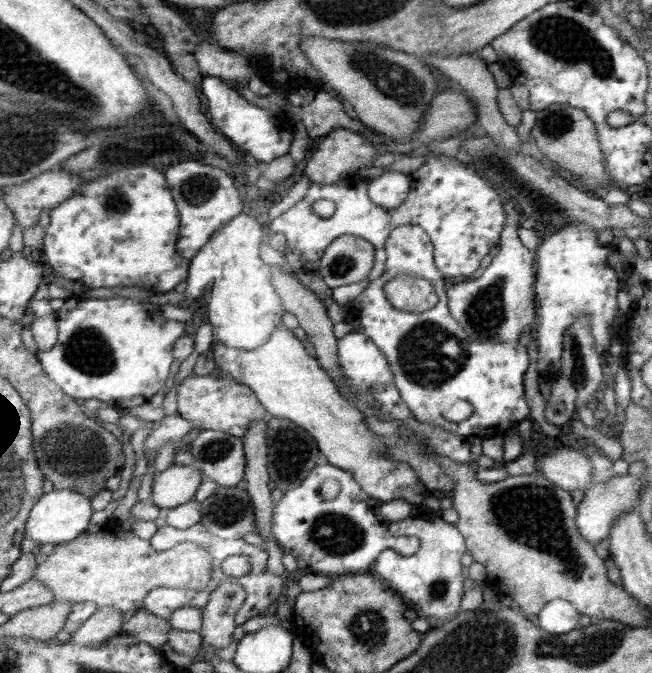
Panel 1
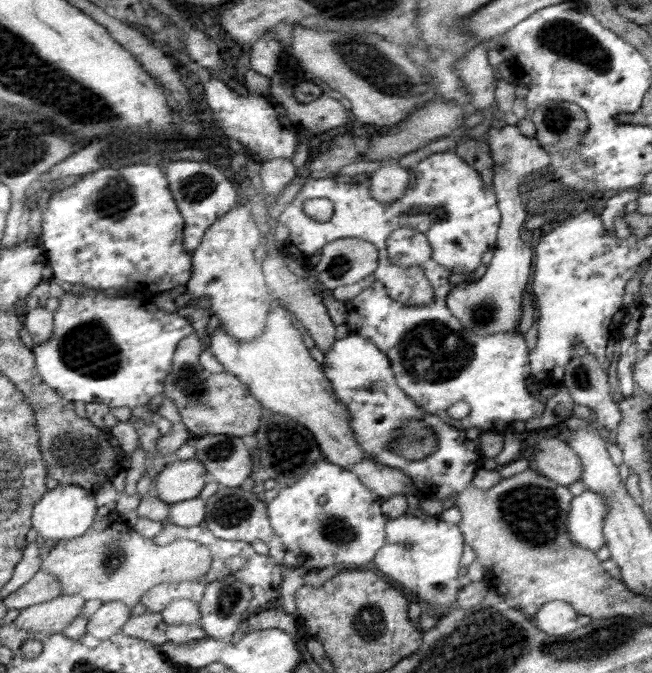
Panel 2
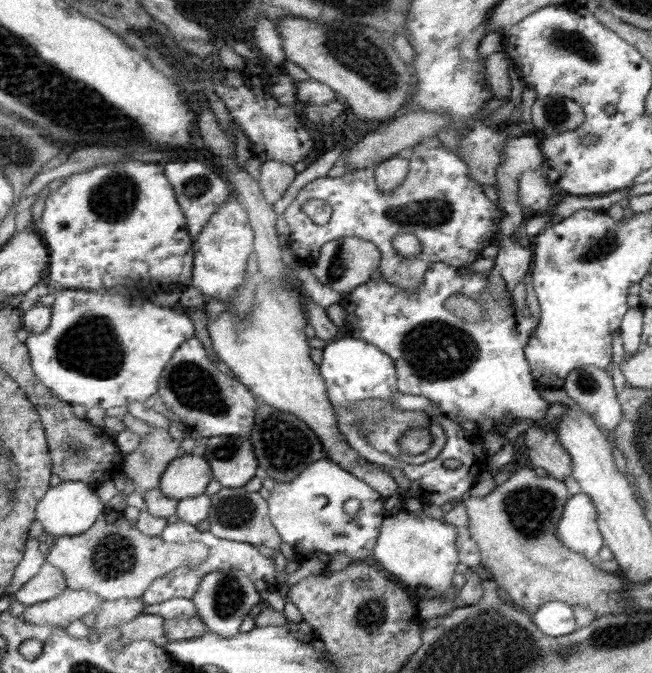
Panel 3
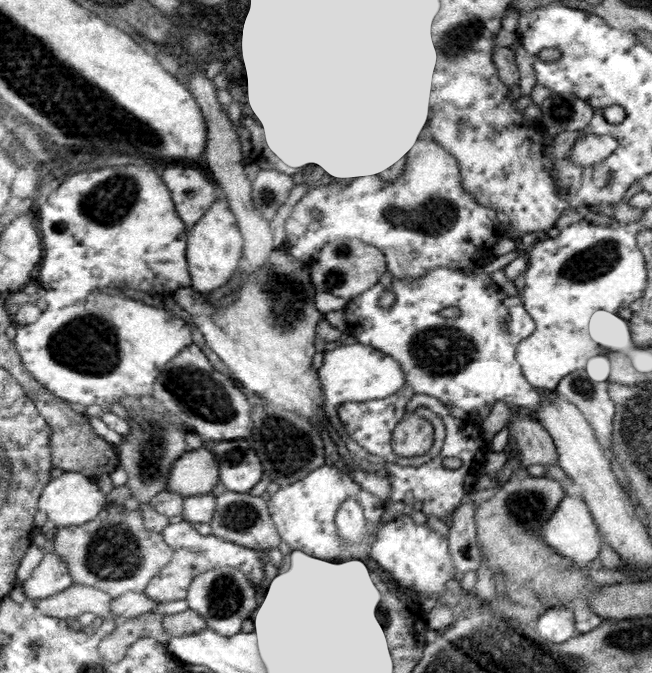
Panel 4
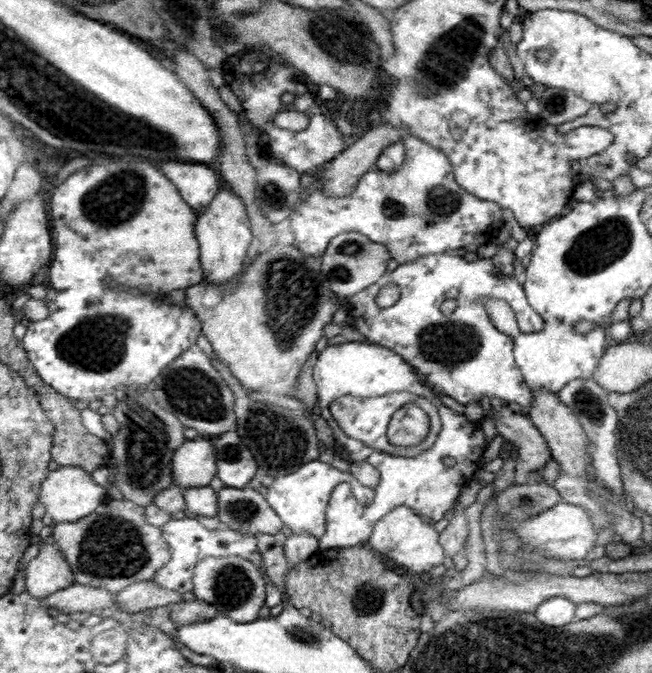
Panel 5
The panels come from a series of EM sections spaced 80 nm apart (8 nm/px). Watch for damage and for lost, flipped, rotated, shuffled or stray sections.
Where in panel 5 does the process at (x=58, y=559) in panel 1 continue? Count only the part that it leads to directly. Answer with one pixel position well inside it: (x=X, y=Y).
(x=112, y=548)

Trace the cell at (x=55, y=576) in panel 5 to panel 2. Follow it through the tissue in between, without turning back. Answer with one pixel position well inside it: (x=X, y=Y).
(x=45, y=587)

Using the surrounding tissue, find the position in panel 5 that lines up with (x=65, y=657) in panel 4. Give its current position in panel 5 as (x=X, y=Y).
(x=58, y=657)

